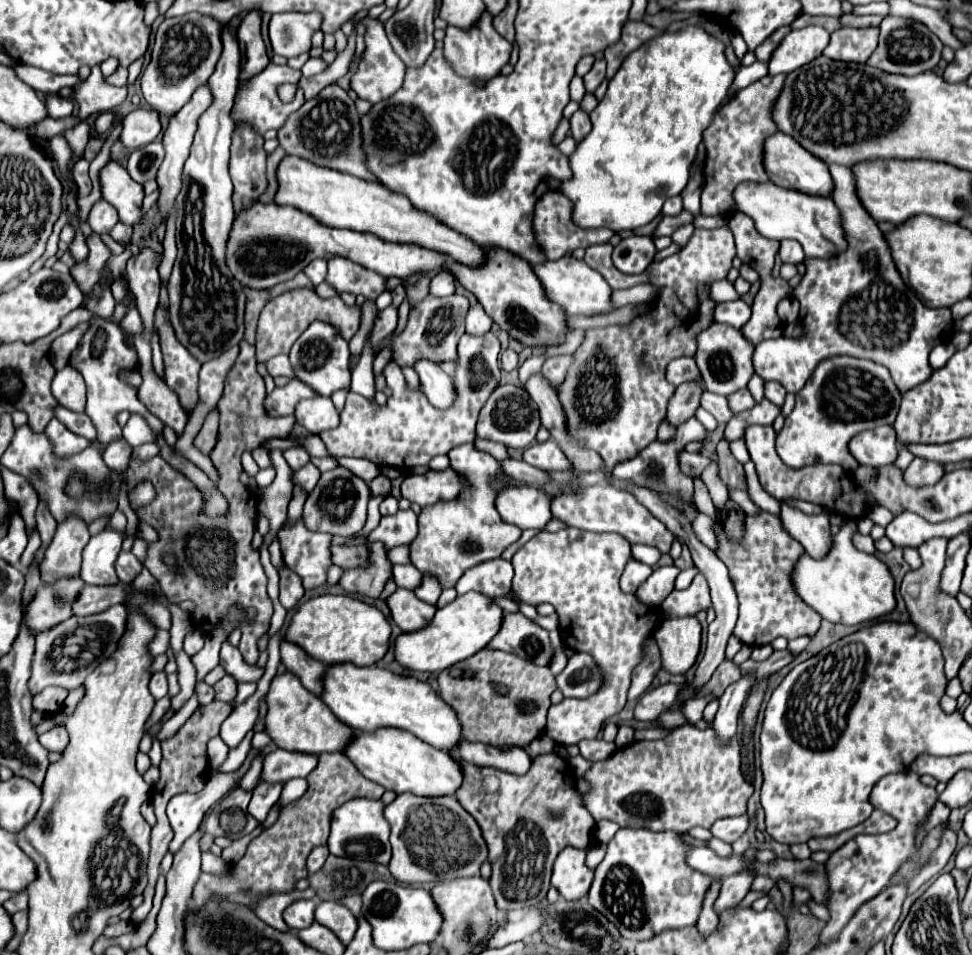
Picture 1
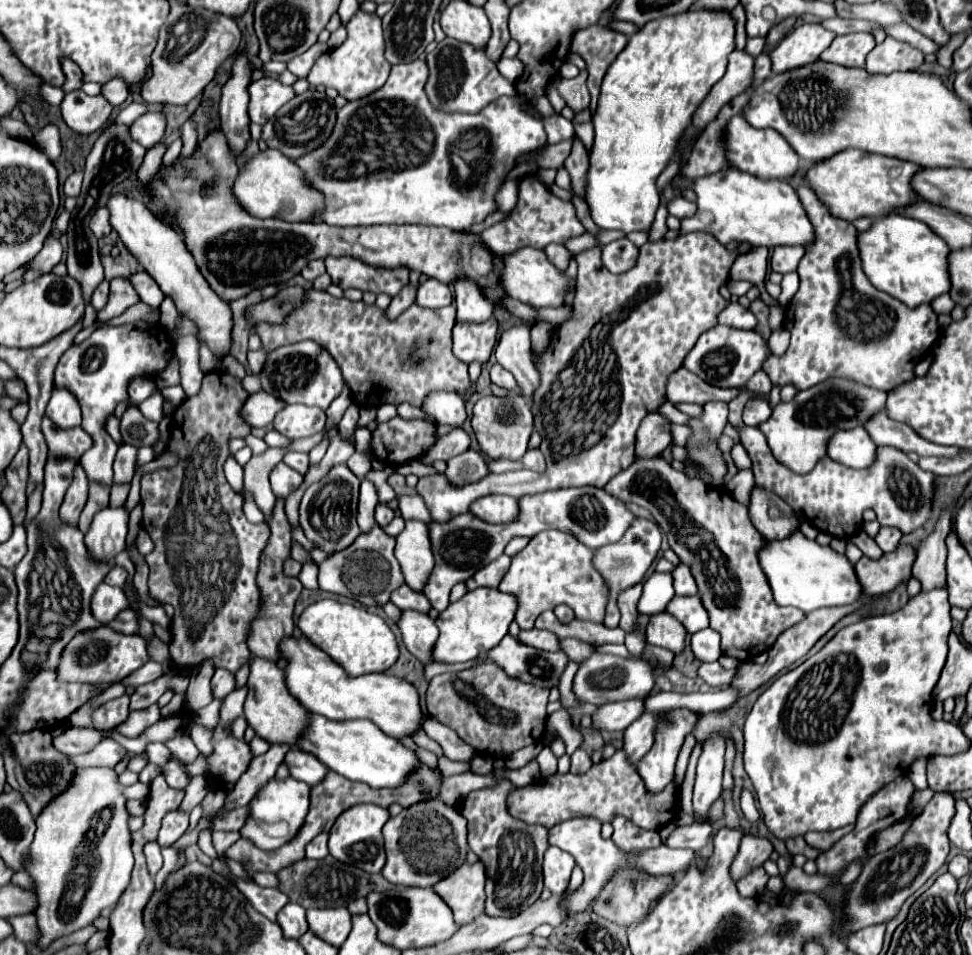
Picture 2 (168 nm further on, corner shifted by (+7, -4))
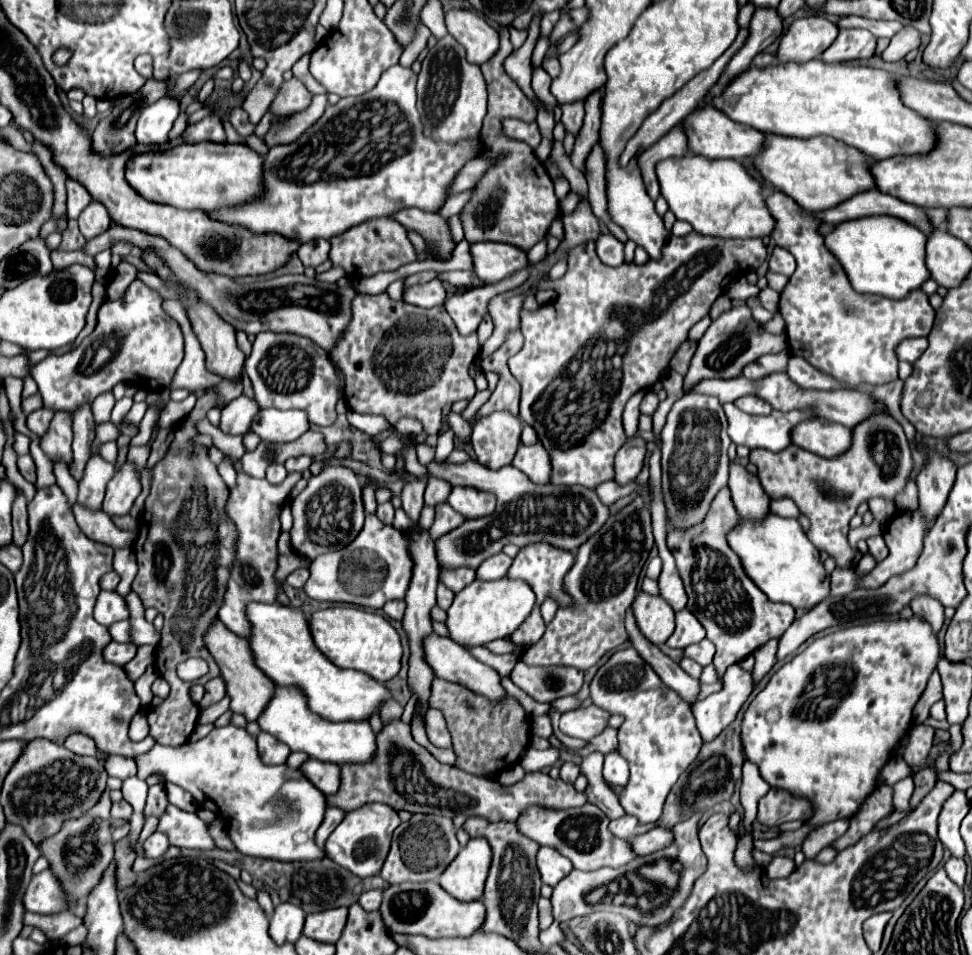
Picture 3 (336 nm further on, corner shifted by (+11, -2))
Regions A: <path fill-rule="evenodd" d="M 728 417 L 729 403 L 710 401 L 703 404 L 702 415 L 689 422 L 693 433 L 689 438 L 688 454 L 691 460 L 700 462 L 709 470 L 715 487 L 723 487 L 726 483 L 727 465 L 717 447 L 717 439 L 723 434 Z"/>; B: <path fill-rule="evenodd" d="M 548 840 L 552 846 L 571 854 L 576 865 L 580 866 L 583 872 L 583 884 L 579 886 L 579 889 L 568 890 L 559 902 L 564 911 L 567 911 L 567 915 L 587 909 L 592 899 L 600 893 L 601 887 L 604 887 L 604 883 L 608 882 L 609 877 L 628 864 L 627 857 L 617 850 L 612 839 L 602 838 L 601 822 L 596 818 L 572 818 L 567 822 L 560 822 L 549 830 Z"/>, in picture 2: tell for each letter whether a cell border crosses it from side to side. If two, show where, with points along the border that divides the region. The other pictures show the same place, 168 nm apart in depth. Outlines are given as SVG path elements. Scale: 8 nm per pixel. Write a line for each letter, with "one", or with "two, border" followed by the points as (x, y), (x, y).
A: one
B: one

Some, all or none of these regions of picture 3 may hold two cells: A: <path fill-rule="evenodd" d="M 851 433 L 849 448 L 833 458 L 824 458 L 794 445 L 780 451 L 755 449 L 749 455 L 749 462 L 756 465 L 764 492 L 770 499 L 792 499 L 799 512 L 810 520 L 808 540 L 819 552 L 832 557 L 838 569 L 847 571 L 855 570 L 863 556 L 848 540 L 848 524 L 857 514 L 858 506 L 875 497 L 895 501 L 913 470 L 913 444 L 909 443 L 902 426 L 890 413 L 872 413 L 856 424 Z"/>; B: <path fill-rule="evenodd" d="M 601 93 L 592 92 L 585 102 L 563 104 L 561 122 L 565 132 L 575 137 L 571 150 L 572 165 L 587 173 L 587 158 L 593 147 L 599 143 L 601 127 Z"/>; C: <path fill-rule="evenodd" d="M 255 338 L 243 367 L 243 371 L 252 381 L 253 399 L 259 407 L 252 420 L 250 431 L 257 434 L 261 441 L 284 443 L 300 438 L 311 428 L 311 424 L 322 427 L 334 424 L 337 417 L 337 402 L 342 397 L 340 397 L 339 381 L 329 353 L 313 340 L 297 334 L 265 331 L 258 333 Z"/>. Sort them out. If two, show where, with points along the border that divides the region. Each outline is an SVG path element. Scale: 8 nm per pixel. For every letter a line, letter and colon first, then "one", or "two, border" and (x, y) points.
A: one
B: two, border (585, 102), (582, 125), (575, 137)
C: two, border (259, 409), (270, 406), (283, 410), (300, 409), (305, 413), (310, 424)

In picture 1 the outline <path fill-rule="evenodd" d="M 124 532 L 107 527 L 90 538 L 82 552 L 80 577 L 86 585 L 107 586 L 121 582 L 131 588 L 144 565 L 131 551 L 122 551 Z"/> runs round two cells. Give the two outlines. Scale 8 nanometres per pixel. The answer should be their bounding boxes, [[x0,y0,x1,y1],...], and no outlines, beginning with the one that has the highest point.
[[80,527,124,585],[115,551,144,588]]

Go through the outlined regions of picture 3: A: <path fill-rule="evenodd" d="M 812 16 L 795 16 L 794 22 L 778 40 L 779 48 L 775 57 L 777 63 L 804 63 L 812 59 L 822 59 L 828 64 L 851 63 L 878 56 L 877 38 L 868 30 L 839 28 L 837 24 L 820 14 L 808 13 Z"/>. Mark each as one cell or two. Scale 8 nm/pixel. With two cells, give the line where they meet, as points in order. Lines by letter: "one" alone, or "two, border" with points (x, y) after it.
A: two, border (839, 28), (837, 35), (820, 57)

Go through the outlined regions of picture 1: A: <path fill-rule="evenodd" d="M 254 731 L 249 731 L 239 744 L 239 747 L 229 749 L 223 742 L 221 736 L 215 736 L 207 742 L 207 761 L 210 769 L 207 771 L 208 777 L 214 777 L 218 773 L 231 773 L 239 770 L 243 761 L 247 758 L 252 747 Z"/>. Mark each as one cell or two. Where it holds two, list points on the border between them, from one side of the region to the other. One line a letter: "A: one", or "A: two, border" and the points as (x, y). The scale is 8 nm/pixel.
A: two, border (230, 749), (217, 768), (210, 768)

